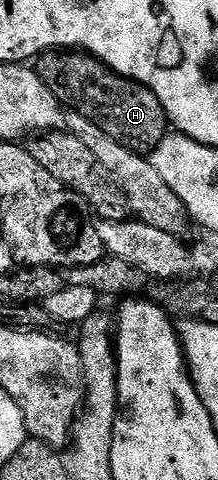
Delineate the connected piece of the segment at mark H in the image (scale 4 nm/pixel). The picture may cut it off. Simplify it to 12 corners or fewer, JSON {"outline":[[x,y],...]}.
{"outline":[[43,53],[37,74],[65,109],[131,152],[169,135],[146,86],[103,59]]}

